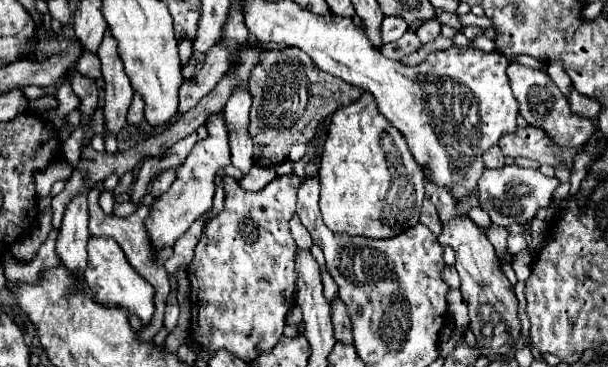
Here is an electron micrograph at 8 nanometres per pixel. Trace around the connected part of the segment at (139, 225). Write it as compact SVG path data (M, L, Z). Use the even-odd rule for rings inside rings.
M91 188L91 190L89 190L89 196L87 196L87 200L89 200L89 232L91 232L91 236L109 236L109 238L115 238L117 244L125 250L125 256L129 258L129 264L131 264L141 276L145 276L145 280L149 280L149 282L155 286L155 290L157 290L157 296L155 296L155 308L157 308L157 310L155 310L155 316L153 316L153 320L151 320L151 324L149 324L147 328L143 328L143 330L137 332L137 336L141 338L141 342L153 342L155 334L163 328L165 302L167 302L167 296L169 296L169 292L171 292L169 280L167 280L167 270L165 270L163 264L165 264L167 258L173 256L173 250L167 248L167 246L163 246L163 248L159 248L159 250L153 248L151 236L149 236L147 226L145 226L145 220L147 220L147 216L151 214L149 208L139 206L131 216L125 216L125 218L119 218L119 216L105 216L103 210L101 210L101 206L99 206L99 196L101 196L101 192L99 192L97 188Z

